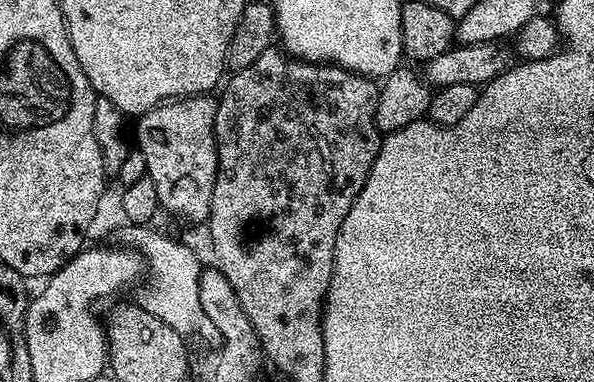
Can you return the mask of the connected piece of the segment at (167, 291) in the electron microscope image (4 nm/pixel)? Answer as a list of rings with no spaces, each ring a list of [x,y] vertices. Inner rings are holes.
[[[134,224],[124,226],[124,229],[120,232],[121,242],[129,244],[129,246],[124,246],[127,246],[129,249],[140,248],[141,253],[139,252],[139,255],[146,265],[146,272],[148,268],[148,281],[141,286],[140,293],[134,297],[135,303],[145,308],[150,314],[157,315],[162,322],[168,323],[180,333],[190,334],[190,332],[197,332],[204,340],[219,341],[220,336],[217,327],[206,318],[206,314],[202,312],[202,306],[199,305],[199,278],[202,271],[202,263],[200,264],[199,258],[186,245],[179,244],[178,241],[171,240],[170,237],[163,236],[162,233],[155,232],[154,229],[155,227],[152,226]]]

